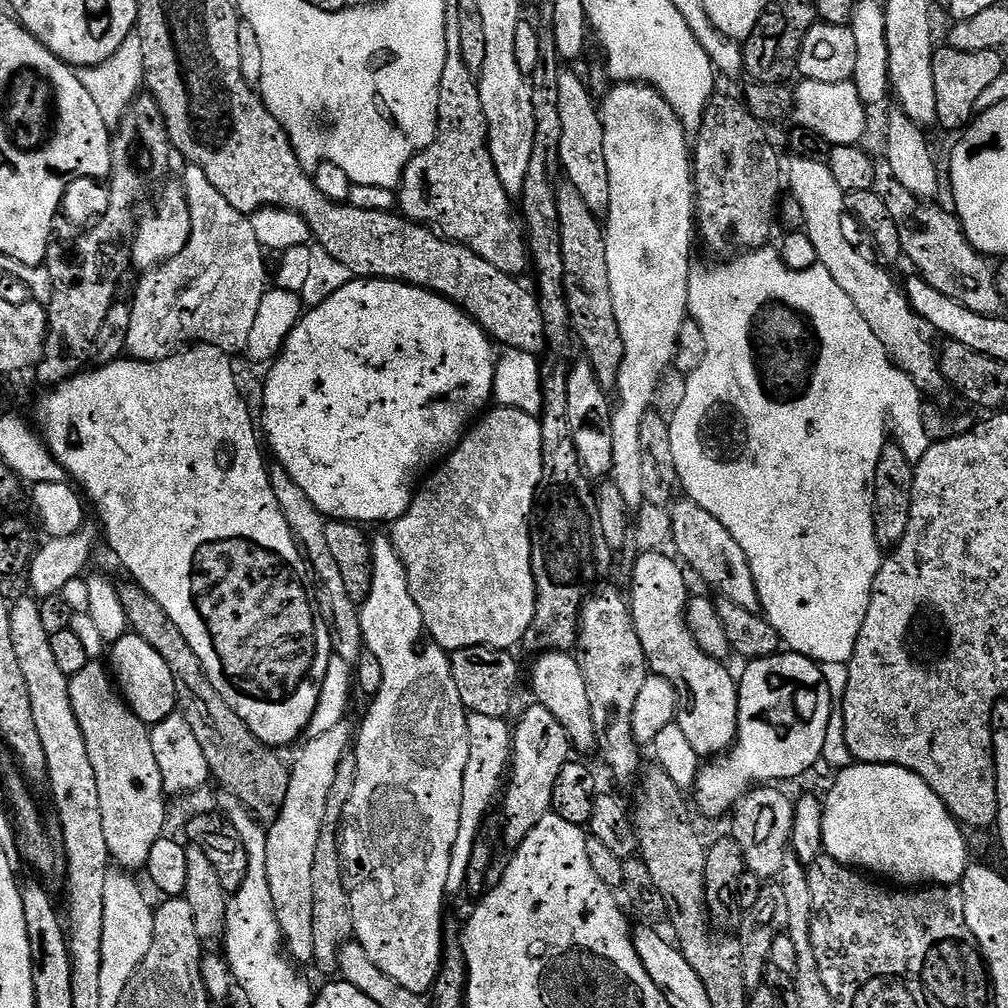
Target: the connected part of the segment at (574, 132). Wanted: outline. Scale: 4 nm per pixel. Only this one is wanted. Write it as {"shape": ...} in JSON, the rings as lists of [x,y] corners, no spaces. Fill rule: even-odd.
{"shape":[[[561,71],[558,78],[558,110],[562,114],[562,146],[560,157],[567,183],[573,184],[582,194],[586,206],[598,218],[608,215],[610,206],[610,174],[606,170],[604,149],[604,127],[600,121],[600,110],[589,85],[576,72]]]}

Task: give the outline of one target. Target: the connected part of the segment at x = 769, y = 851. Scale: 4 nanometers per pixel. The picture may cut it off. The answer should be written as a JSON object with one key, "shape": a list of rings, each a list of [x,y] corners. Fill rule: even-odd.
{"shape":[[[756,786],[751,792],[746,793],[736,804],[731,813],[732,829],[730,835],[733,840],[742,846],[744,851],[744,866],[747,871],[759,876],[761,881],[768,882],[779,877],[782,866],[786,858],[790,855],[790,845],[794,840],[794,829],[796,826],[796,809],[793,801],[788,801],[788,796],[784,792],[779,792],[776,786]]]}

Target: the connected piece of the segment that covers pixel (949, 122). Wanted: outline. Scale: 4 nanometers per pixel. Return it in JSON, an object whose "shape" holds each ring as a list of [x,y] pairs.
{"shape":[[[947,46],[937,47],[932,53],[934,58],[934,102],[936,103],[936,124],[948,132],[959,133],[968,127],[977,115],[978,98],[998,79],[998,74],[1006,70],[1006,64],[999,51],[978,50],[978,54],[970,54],[962,50],[954,50]]]}

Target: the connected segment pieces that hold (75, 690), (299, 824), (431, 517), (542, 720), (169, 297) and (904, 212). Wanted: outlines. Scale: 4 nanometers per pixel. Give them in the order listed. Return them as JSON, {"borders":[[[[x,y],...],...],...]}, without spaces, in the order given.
{"borders":[[[[90,662],[78,674],[70,677],[70,706],[74,706],[74,718],[82,728],[86,751],[90,754],[90,766],[94,766],[94,778],[98,778],[98,803],[102,806],[102,831],[106,833],[106,846],[111,863],[117,869],[143,869],[150,858],[154,842],[165,835],[164,823],[168,820],[168,804],[164,791],[162,772],[158,770],[158,758],[154,758],[152,733],[118,695],[118,689],[103,663]]],[[[348,722],[339,724],[334,726],[334,730],[326,730],[326,734],[318,734],[307,741],[309,744],[297,754],[296,761],[291,761],[290,771],[292,777],[290,778],[290,786],[286,789],[286,802],[282,802],[282,810],[278,814],[278,818],[267,825],[266,828],[268,834],[266,838],[266,878],[270,878],[270,898],[274,898],[274,914],[278,918],[278,926],[282,930],[284,947],[289,957],[296,962],[301,962],[300,960],[305,960],[305,962],[311,961],[314,954],[314,882],[312,881],[314,878],[314,853],[318,851],[318,834],[322,834],[322,826],[326,818],[326,802],[330,799],[330,790],[338,771],[338,762],[342,762],[342,758],[349,755],[350,749],[354,744],[354,728],[353,725],[351,728],[350,724]]],[[[496,406],[485,411],[475,421],[471,431],[460,441],[459,446],[427,479],[419,485],[404,517],[395,521],[391,525],[392,532],[390,531],[392,545],[398,550],[406,566],[408,589],[414,602],[418,604],[418,610],[422,612],[425,633],[430,637],[431,643],[438,645],[449,654],[463,648],[515,649],[515,644],[517,647],[523,641],[530,622],[534,622],[534,610],[536,609],[536,583],[532,569],[532,510],[536,506],[536,492],[540,489],[542,482],[542,426],[539,419],[530,414],[522,414],[522,410],[513,408]]],[[[533,703],[520,716],[520,721],[514,724],[512,734],[512,759],[510,761],[510,775],[506,780],[506,787],[502,792],[502,804],[504,800],[504,816],[502,815],[502,840],[506,845],[519,846],[534,830],[534,826],[544,823],[544,817],[552,811],[552,799],[554,798],[554,782],[558,782],[558,774],[562,774],[562,766],[570,763],[570,757],[574,749],[568,741],[568,734],[562,722],[550,714],[538,703]]],[[[188,164],[185,169],[182,183],[192,219],[190,238],[182,254],[170,258],[165,264],[159,264],[157,268],[147,269],[141,275],[144,277],[136,288],[136,297],[130,300],[132,313],[126,325],[125,332],[128,333],[124,336],[127,355],[133,360],[165,360],[181,346],[195,343],[209,344],[229,354],[243,353],[248,347],[250,329],[254,326],[258,306],[270,284],[270,268],[268,272],[264,265],[266,252],[251,219],[245,213],[234,210],[234,206],[230,206],[230,202],[226,202],[226,198],[222,198],[214,186],[210,186],[200,167]]],[[[887,162],[877,163],[872,191],[878,194],[878,198],[882,198],[882,202],[886,202],[886,207],[894,218],[894,226],[898,226],[898,238],[902,238],[902,253],[906,260],[916,267],[913,269],[922,279],[934,286],[934,290],[938,290],[938,294],[946,294],[946,298],[966,306],[966,310],[974,310],[974,314],[999,316],[1005,311],[1003,308],[1006,308],[1006,301],[1000,297],[993,265],[988,265],[991,263],[968,241],[955,211],[948,209],[947,212],[946,209],[939,208],[936,202],[922,201],[910,190],[906,190],[906,186],[898,182],[894,170]]]]}

